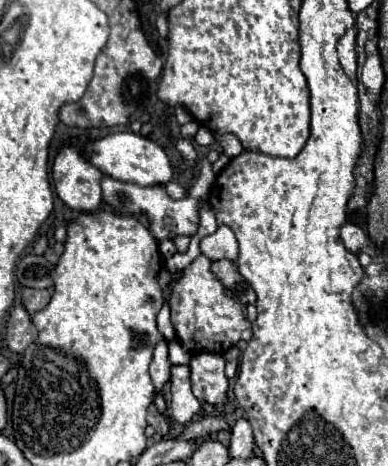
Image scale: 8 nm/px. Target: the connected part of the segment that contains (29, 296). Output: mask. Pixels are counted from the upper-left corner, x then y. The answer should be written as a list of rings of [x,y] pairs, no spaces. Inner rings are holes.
[[[24,288],[22,290],[22,304],[24,308],[34,314],[38,310],[42,310],[44,306],[48,306],[52,298],[52,288],[46,288],[46,290],[34,290],[34,288]]]

